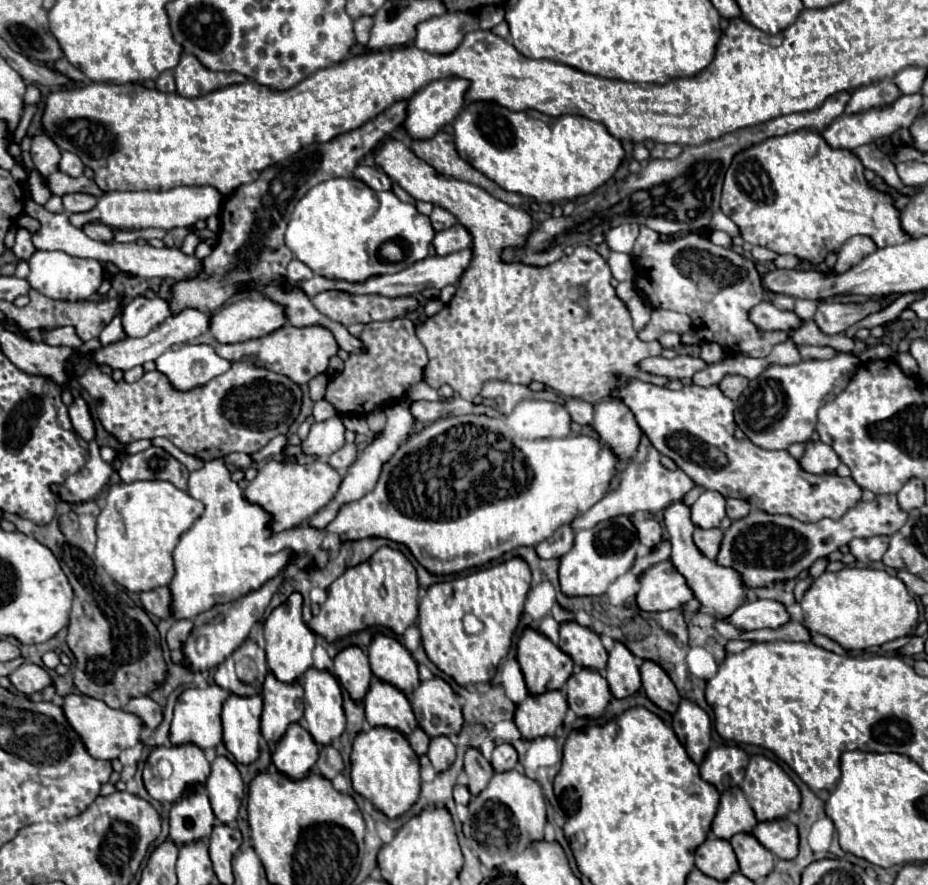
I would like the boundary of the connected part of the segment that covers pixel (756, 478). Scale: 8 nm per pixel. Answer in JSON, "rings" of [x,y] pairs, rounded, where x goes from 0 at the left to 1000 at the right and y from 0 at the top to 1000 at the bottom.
{"rings":[[[680,431],[661,446],[676,455],[691,487],[712,514],[723,516],[751,548],[775,555],[779,562],[803,564],[814,575],[846,580],[865,591],[889,584],[904,586],[928,564],[928,550],[917,539],[906,541],[900,534],[876,537],[865,532],[861,521],[848,510],[827,510],[807,496],[794,496],[790,453],[770,435],[753,437],[742,433],[732,442],[723,442],[721,437]]]}

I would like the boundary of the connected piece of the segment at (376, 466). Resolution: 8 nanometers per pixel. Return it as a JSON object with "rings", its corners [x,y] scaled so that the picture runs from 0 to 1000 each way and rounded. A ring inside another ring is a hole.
{"rings":[[[423,458],[423,460],[417,460],[417,462],[415,462],[415,469],[417,469],[417,482],[415,482],[411,489],[404,489],[404,492],[402,492],[402,498],[387,512],[387,516],[383,519],[383,523],[374,528],[374,532],[372,532],[372,537],[370,537],[370,541],[367,541],[367,548],[365,548],[363,557],[359,559],[359,564],[357,564],[346,577],[342,577],[335,586],[331,586],[331,593],[333,593],[333,595],[350,598],[350,595],[363,584],[363,580],[365,580],[365,575],[367,575],[370,571],[374,571],[374,568],[378,568],[378,566],[385,566],[385,564],[389,564],[391,559],[395,559],[398,555],[402,555],[402,550],[404,550],[404,546],[406,546],[406,541],[408,541],[408,534],[411,534],[413,525],[426,514],[426,510],[428,510],[434,501],[439,501],[443,487],[447,485],[447,471],[445,471],[443,462],[441,462],[441,460],[434,460],[434,458]]]}

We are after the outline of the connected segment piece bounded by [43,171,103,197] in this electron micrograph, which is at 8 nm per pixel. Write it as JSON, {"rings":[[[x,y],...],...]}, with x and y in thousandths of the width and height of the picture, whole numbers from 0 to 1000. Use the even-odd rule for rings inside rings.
{"rings":[[[61,193],[61,195],[55,195],[53,200],[46,200],[46,205],[51,207],[55,220],[64,220],[64,223],[70,218],[85,218],[85,216],[98,218],[102,223],[111,220],[111,216],[107,216],[107,211],[102,211],[102,205],[98,205],[94,200],[81,202],[81,200],[74,200],[74,198]]]}

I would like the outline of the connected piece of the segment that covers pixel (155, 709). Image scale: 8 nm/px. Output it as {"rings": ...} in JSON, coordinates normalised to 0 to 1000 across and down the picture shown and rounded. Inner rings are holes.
{"rings":[[[156,785],[141,790],[141,792],[133,799],[133,803],[148,808],[148,810],[154,815],[154,821],[161,821],[161,824],[171,821],[173,812],[176,812],[176,810],[173,810],[173,799],[171,799],[165,790],[161,790],[161,788],[156,788]]]}

